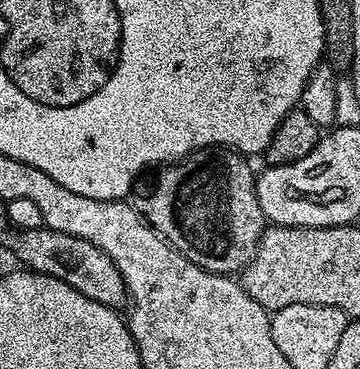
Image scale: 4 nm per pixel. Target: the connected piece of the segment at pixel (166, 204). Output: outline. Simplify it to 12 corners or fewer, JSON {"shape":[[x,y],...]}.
{"shape":[[232,149],[166,170],[135,206],[180,255],[227,276],[267,226]]}

